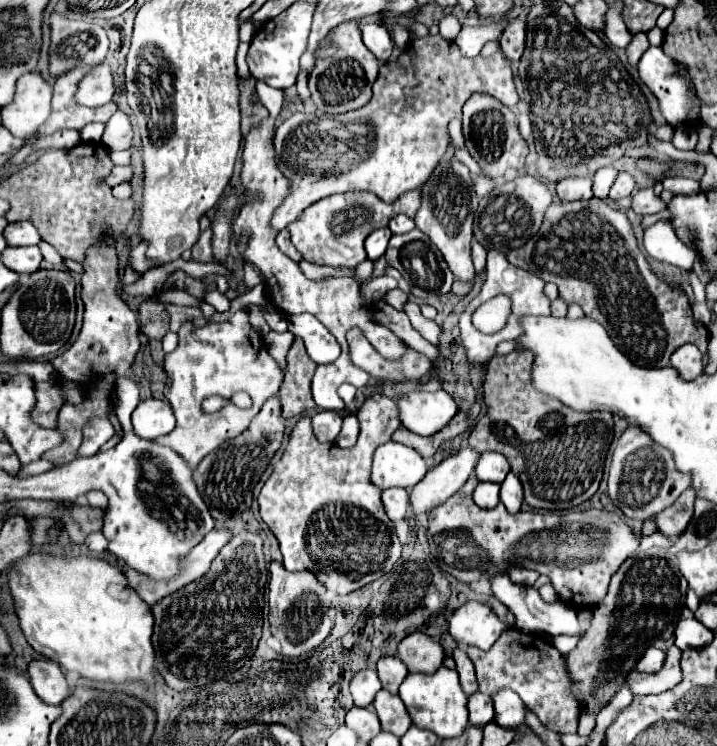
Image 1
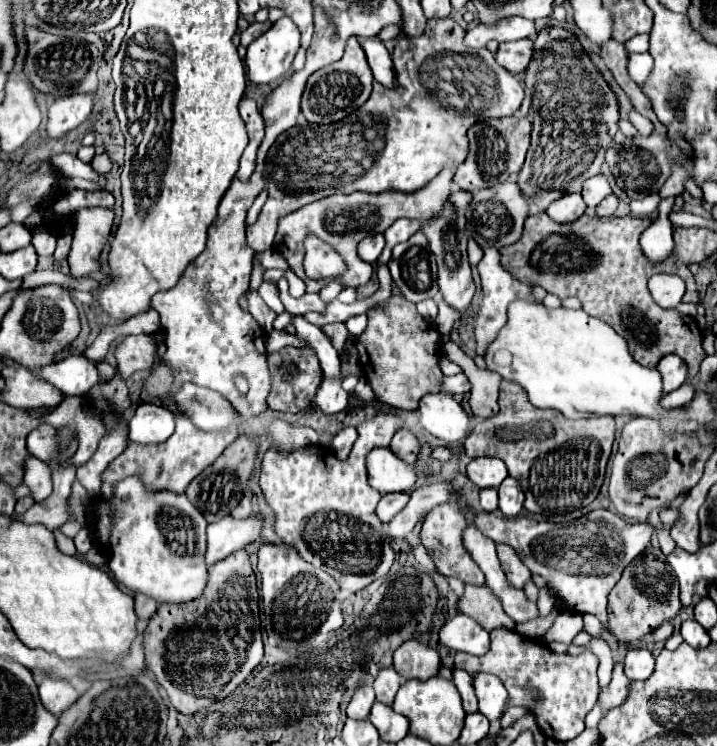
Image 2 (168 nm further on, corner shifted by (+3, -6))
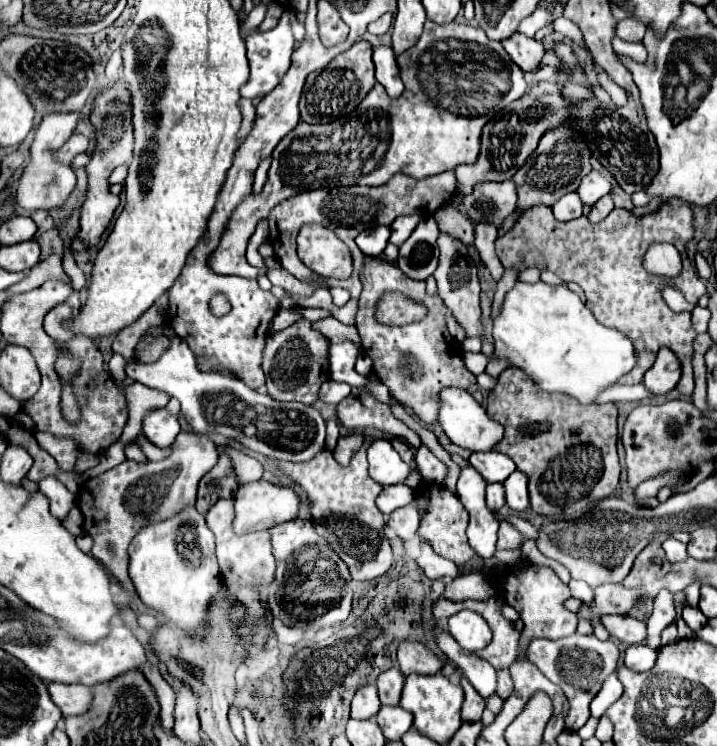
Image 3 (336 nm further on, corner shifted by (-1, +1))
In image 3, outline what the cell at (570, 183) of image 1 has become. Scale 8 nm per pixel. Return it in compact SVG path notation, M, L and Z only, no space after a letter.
M570 192L564 198L560 198L552 206L552 210L554 210L556 220L562 220L562 222L574 220L574 218L580 218L582 216L582 202L580 202L580 198L578 198L576 192Z

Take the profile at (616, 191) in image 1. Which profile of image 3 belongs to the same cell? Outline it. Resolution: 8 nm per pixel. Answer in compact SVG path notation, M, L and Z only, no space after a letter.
M604 196L604 198L600 198L600 200L592 206L592 210L590 210L590 214L588 214L588 220L590 220L592 224L600 222L600 220L604 220L604 218L612 212L612 208L614 208L612 198L610 198L610 196Z

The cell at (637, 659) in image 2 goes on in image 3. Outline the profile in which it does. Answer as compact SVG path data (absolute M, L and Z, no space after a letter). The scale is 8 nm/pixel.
M636 644L630 646L624 654L624 664L632 670L632 672L646 672L654 666L656 662L656 650L648 648L646 644Z

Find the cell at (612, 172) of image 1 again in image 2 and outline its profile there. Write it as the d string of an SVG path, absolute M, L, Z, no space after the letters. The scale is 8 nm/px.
M602 173L600 175L594 175L594 177L590 177L590 179L584 181L582 197L584 197L584 201L586 201L588 207L596 207L610 193L612 193L610 183L608 183L608 179Z

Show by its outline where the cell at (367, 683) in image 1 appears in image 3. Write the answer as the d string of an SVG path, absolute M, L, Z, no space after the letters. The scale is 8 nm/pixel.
M364 686L356 692L354 700L352 700L352 712L350 716L356 720L368 720L372 718L378 710L380 710L380 700L376 694L376 686Z

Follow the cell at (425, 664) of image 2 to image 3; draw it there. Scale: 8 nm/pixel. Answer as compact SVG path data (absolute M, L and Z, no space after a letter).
M402 642L398 646L398 664L404 676L408 674L436 674L442 668L442 660L430 652L422 642Z

